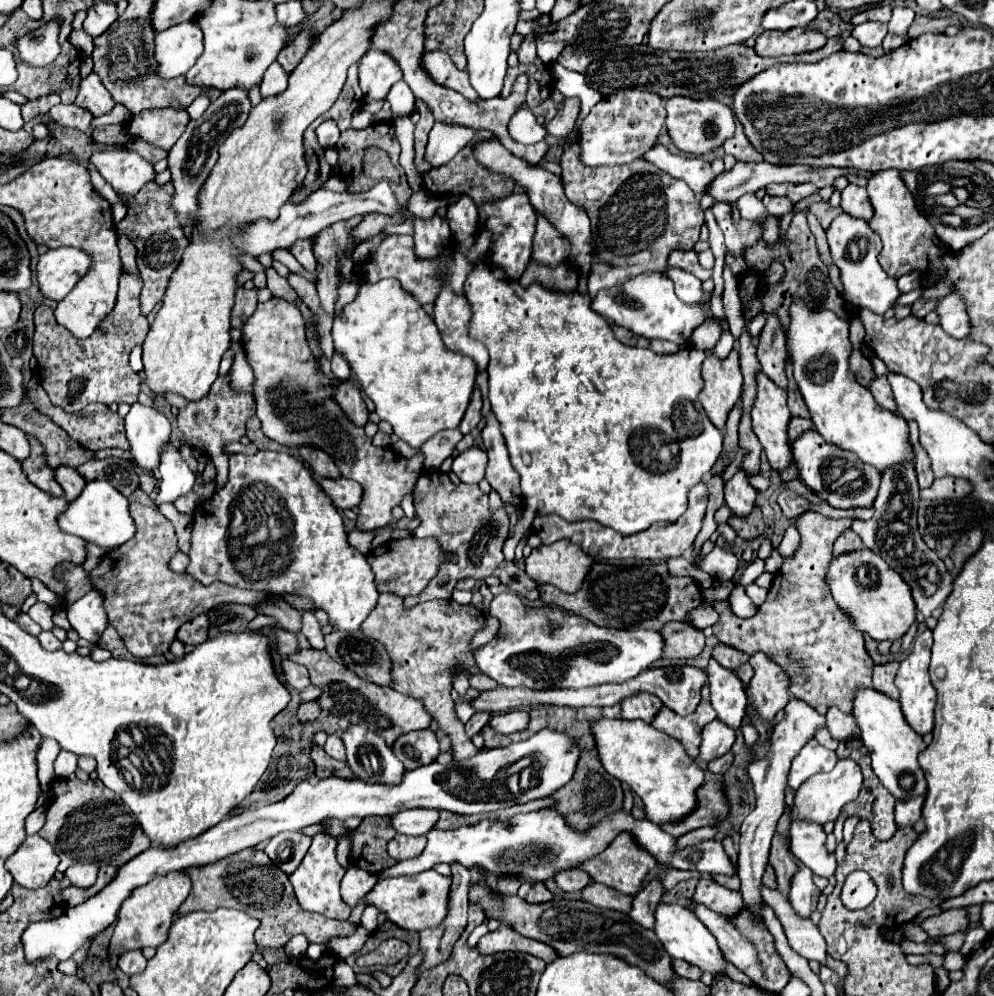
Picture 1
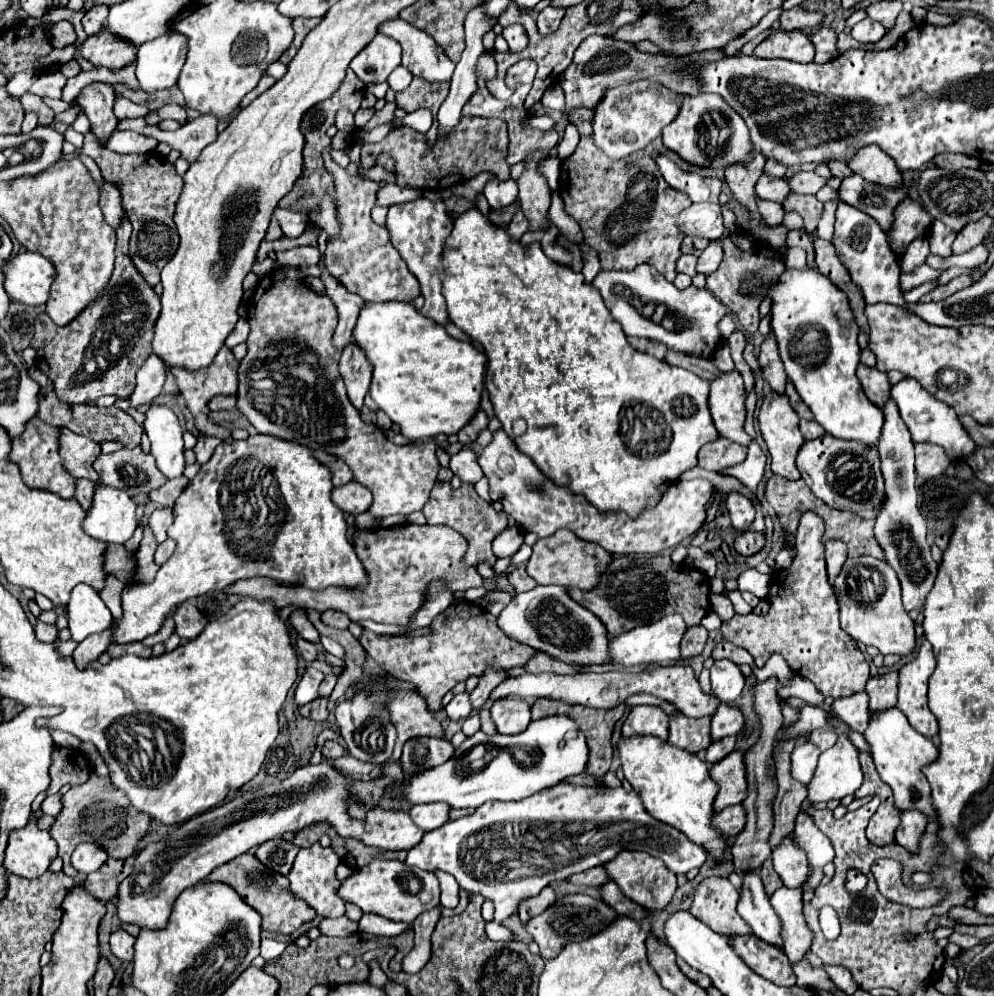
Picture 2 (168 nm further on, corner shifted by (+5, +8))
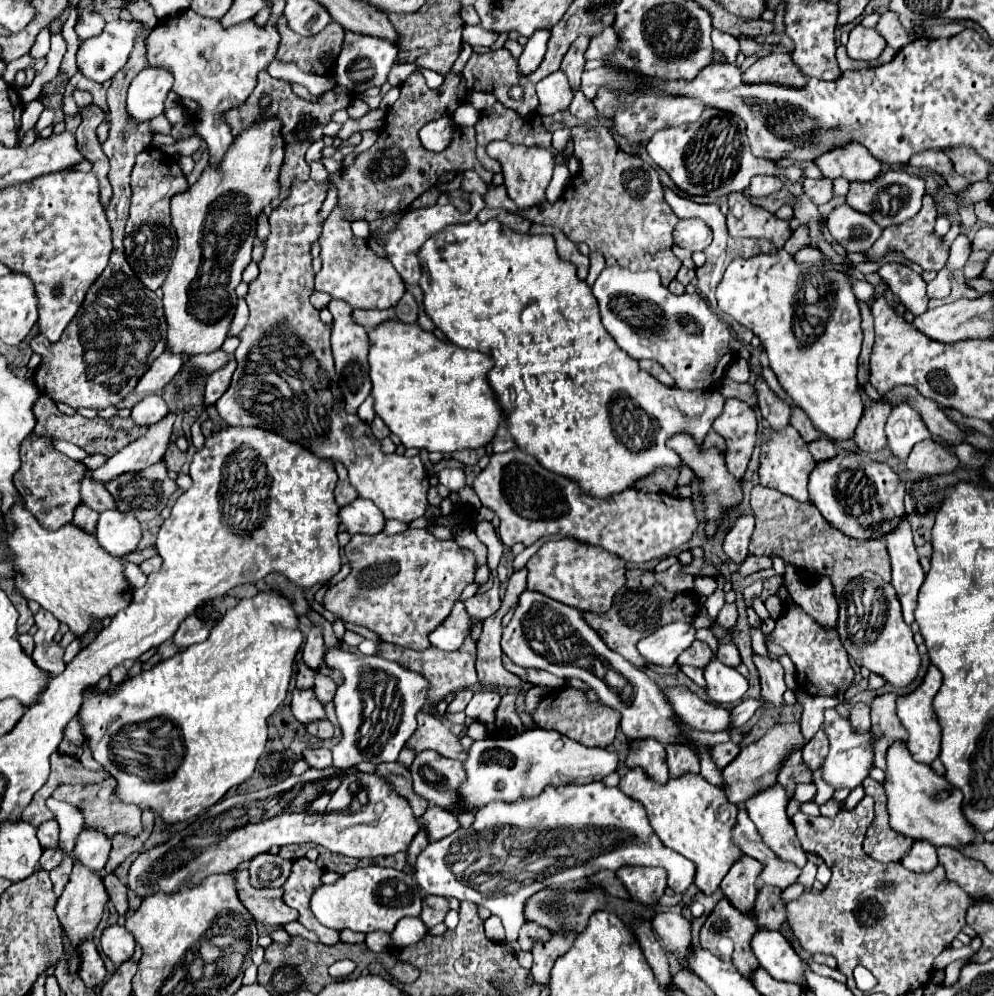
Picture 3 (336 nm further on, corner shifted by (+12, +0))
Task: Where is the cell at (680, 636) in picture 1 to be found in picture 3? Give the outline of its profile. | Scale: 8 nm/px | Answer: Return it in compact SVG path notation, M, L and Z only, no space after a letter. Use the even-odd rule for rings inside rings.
M694 640L694 644L684 650L680 656L678 656L678 664L690 664L690 666L696 666L696 668L704 668L710 660L712 660L712 650L706 642L700 642L700 640Z

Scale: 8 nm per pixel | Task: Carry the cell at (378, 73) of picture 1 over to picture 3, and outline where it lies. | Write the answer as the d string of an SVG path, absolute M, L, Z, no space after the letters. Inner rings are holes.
M346 30L344 32L344 44L342 44L342 50L336 58L332 76L334 76L336 84L346 86L354 94L360 94L372 86L382 86L386 82L386 76L394 64L394 58L396 58L396 46L390 40Z

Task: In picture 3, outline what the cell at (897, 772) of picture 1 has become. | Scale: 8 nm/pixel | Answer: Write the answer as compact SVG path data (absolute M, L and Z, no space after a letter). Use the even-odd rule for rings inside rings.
M902 742L892 744L886 756L886 782L884 790L888 794L888 812L890 812L890 826L912 840L926 840L934 846L950 846L954 850L972 844L978 836L976 828L966 822L962 814L962 792L958 788L950 790L948 780L940 778L930 766L916 762L908 746ZM940 792L948 792L948 798L938 798Z

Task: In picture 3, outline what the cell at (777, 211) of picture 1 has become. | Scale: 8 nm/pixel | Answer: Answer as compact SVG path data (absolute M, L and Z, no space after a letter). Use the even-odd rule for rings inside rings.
M756 176L752 178L752 184L750 184L750 194L756 196L756 198L764 198L776 190L782 188L782 180L776 178L776 176Z

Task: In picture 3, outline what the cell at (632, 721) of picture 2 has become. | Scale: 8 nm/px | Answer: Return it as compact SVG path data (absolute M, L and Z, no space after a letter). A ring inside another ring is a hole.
M640 740L638 750L628 750L626 758L628 768L642 768L648 778L652 778L658 784L668 782L668 766L666 766L666 750L656 740Z

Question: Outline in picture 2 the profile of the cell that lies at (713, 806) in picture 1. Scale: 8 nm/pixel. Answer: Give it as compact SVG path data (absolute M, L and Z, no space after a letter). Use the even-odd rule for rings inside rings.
M733 750L719 764L713 764L709 774L713 782L719 786L719 792L713 802L715 812L743 802L743 798L747 796L747 784L743 774L743 750Z

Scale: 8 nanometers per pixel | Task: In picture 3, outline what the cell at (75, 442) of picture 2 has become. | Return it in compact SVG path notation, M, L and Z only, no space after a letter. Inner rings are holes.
M88 474L82 482L82 502L88 508L96 510L98 514L106 512L106 510L116 510L116 502L108 494L108 490L104 486L100 486L98 482L92 482L92 478L88 478Z

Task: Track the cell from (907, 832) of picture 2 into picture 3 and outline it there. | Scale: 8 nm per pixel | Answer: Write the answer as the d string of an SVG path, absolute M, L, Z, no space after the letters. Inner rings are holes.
M914 842L910 854L902 860L902 866L912 872L932 872L938 866L936 848L928 842Z

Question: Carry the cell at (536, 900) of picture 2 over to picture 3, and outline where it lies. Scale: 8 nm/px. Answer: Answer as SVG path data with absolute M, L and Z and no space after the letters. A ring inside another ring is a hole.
M526 922L526 924L522 926L518 942L520 942L520 946L522 946L524 952L530 952L532 946L534 946L534 942L542 942L542 940L544 940L544 942L550 940L550 932L548 932L548 930L544 930L544 928L540 928L540 926L534 926L532 922Z

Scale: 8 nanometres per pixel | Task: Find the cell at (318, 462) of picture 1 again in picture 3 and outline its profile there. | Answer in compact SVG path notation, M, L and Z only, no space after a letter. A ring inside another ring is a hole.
M340 476L338 490L336 490L336 502L338 502L338 506L348 506L356 498L358 498L358 494L356 494L354 486L350 484L350 480L346 476Z

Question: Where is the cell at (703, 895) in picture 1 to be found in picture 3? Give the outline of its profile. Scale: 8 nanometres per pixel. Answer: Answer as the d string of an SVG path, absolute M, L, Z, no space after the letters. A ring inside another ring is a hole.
M722 898L718 902L718 906L712 910L712 914L706 918L706 922L704 922L702 930L700 930L700 942L702 942L702 946L706 950L710 950L720 960L732 962L740 970L740 974L750 980L752 972L756 968L760 968L760 964L758 964L758 960L756 960L756 956L754 956L754 952L750 948L750 942L752 942L752 936L756 934L756 930L758 928L756 928L756 922L754 922L752 916L736 912L736 908L726 898Z

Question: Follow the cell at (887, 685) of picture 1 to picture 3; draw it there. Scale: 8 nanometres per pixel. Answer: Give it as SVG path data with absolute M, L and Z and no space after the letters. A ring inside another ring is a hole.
M884 694L872 702L872 734L876 734L876 766L886 770L886 752L894 742L908 742L908 732L896 716L896 696Z

